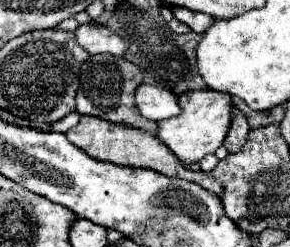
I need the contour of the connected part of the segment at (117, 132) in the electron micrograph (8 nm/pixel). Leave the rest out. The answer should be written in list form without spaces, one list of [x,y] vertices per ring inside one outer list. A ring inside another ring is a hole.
[[[83,115],[79,125],[69,129],[65,133],[65,137],[69,141],[73,141],[81,151],[91,155],[93,159],[111,161],[111,163],[127,165],[127,167],[147,167],[147,169],[153,169],[153,171],[163,173],[167,177],[179,177],[179,179],[185,179],[185,181],[193,181],[193,183],[201,185],[203,189],[207,189],[211,193],[217,193],[217,197],[221,197],[223,187],[221,187],[221,183],[217,183],[217,179],[213,179],[209,173],[205,173],[201,169],[199,171],[191,171],[157,137],[153,137],[153,135],[141,131],[141,129],[133,129],[133,127],[125,127],[125,125],[115,125],[115,123],[109,123],[109,121],[99,119],[99,117]]]

